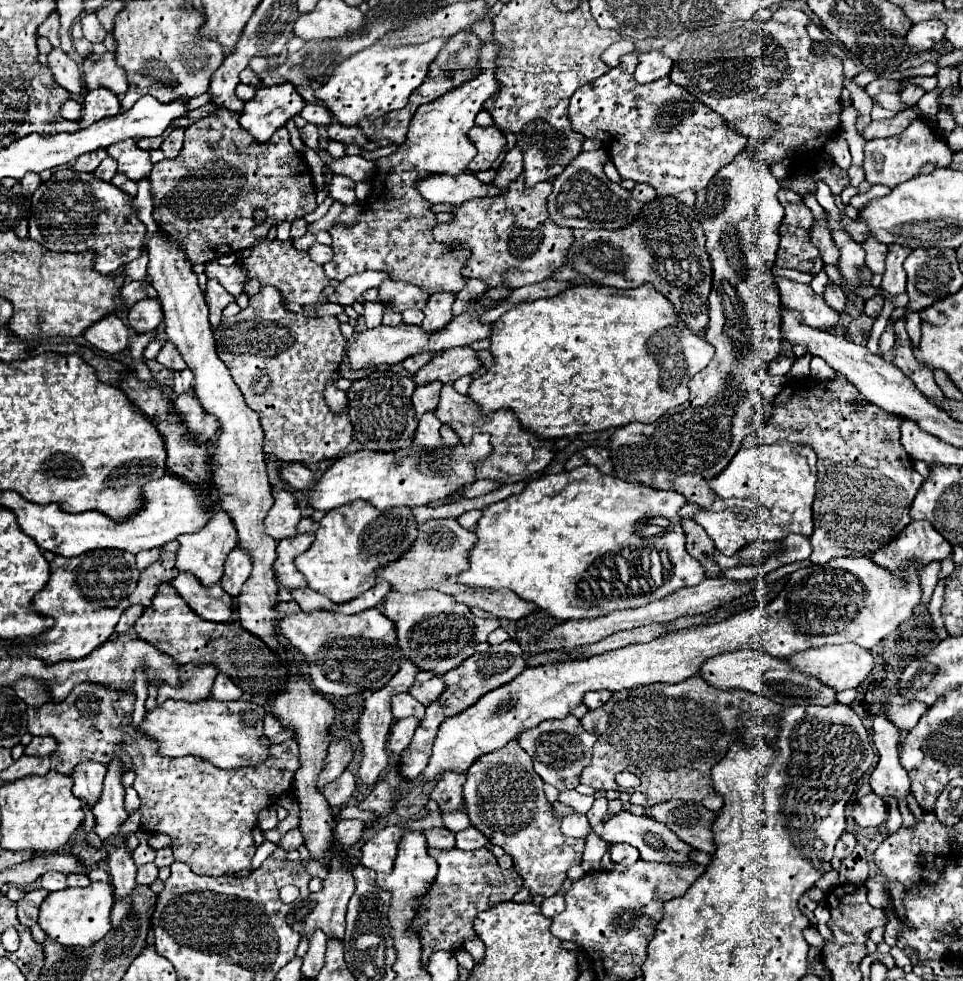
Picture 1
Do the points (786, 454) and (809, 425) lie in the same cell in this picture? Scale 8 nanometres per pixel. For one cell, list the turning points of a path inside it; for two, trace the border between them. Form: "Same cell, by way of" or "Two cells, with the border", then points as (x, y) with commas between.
Two cells, with the border (748, 448), (772, 444), (779, 440), (784, 440), (794, 445), (800, 444), (811, 447), (817, 455), (817, 480)

